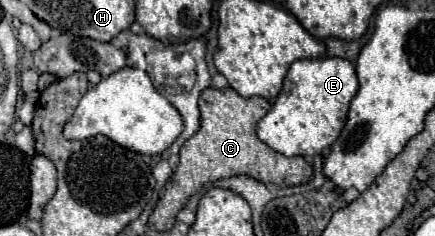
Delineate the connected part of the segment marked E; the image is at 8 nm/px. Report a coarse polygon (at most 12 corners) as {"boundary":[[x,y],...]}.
{"boundary":[[344,58],[296,60],[256,124],[284,156],[338,138],[358,90]]}

